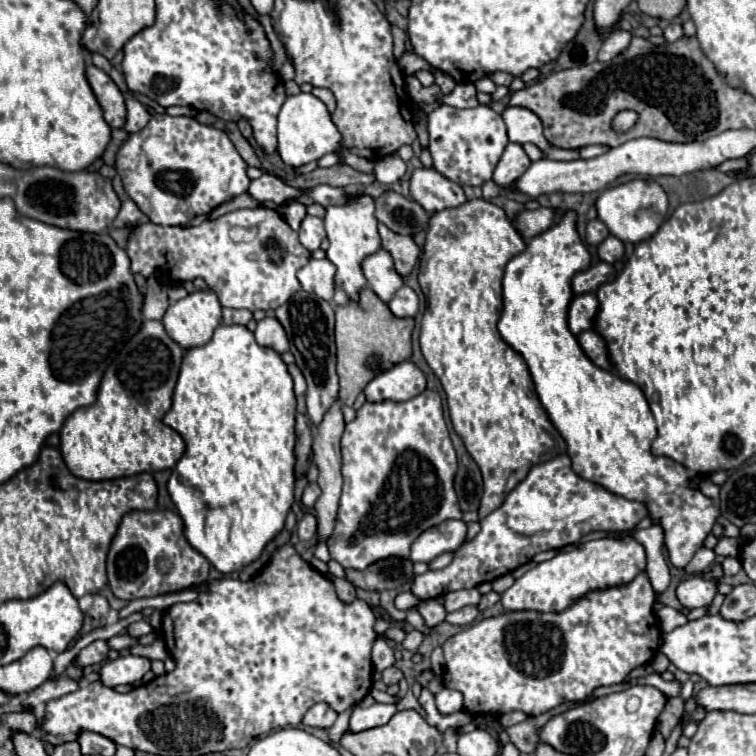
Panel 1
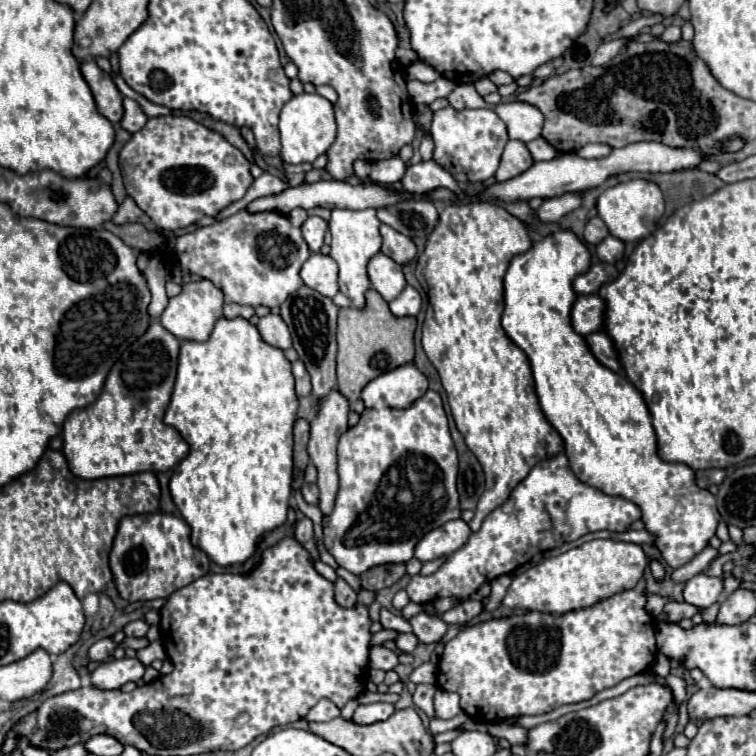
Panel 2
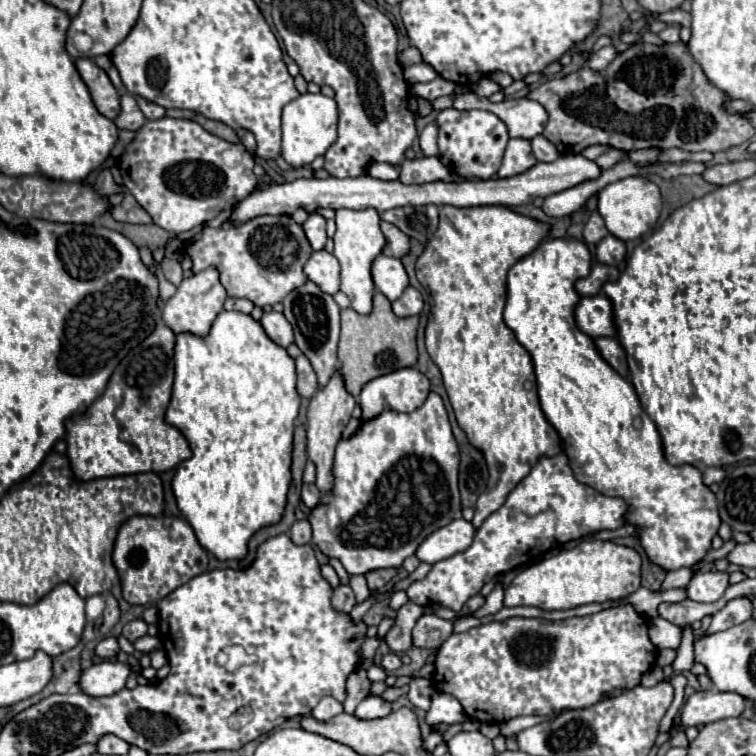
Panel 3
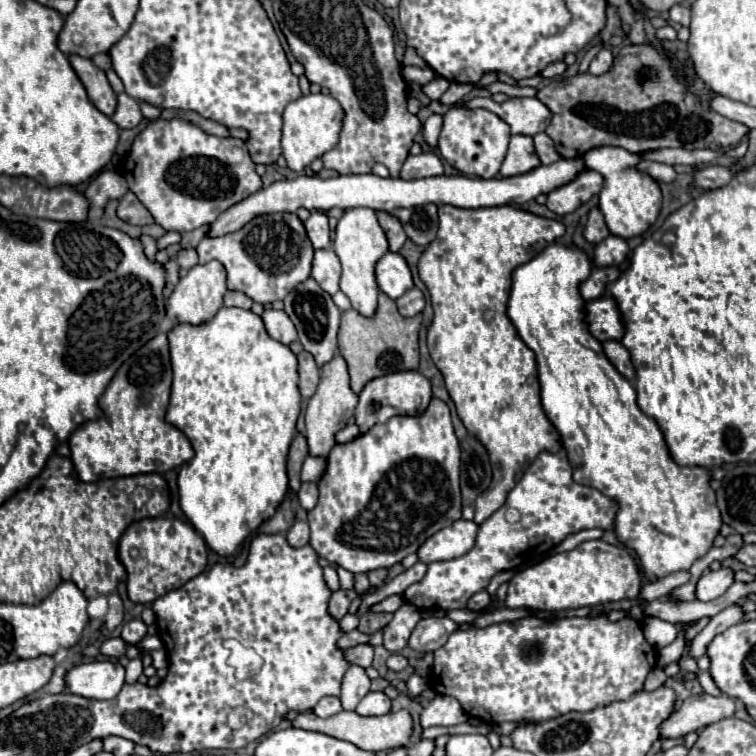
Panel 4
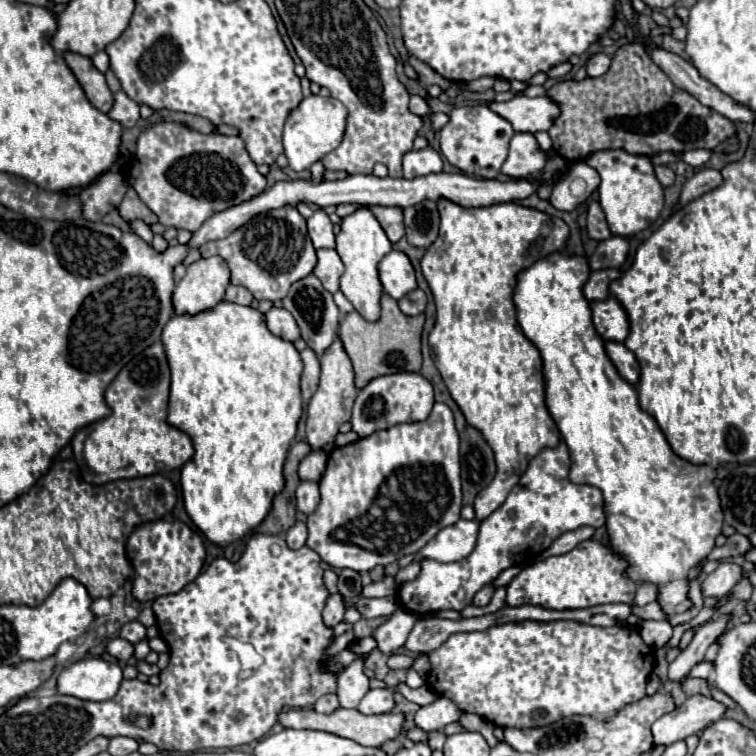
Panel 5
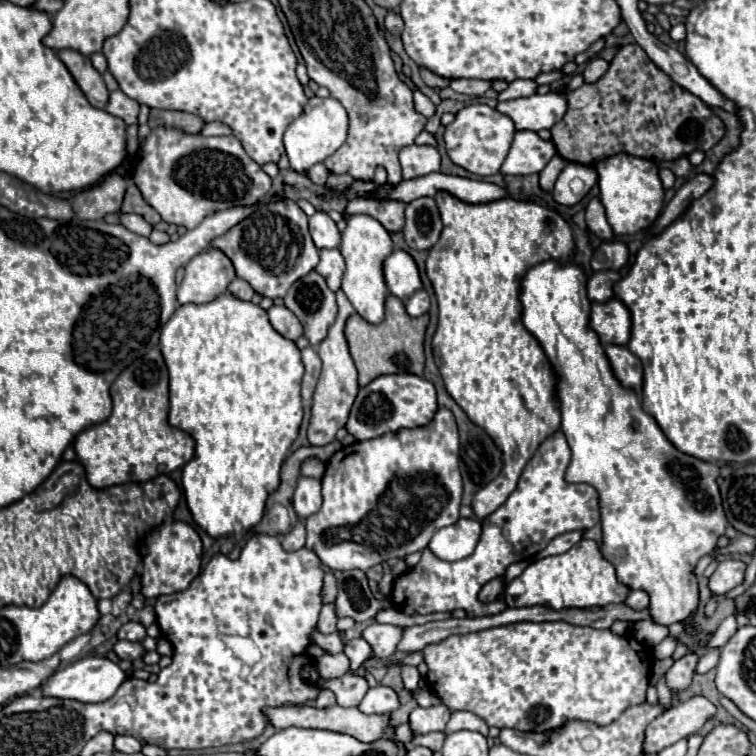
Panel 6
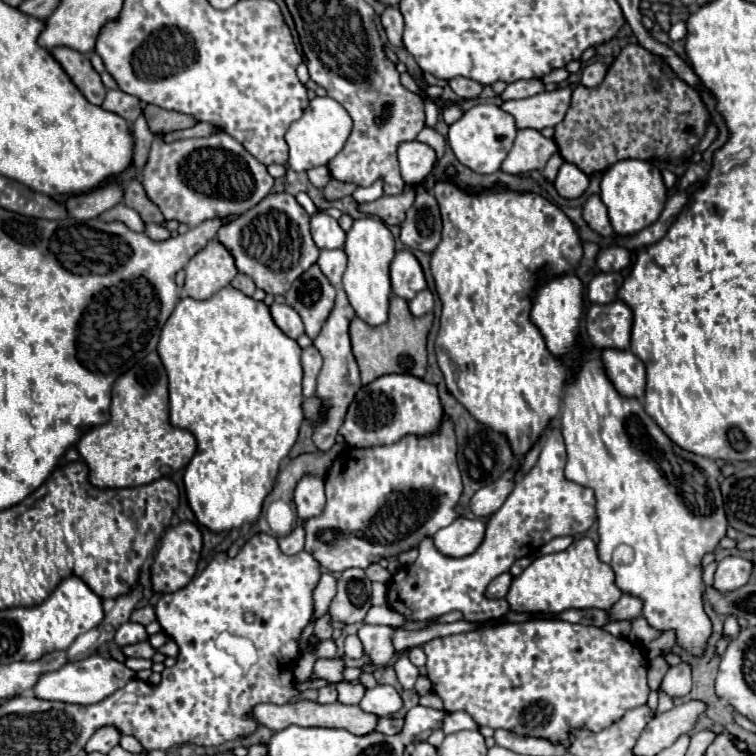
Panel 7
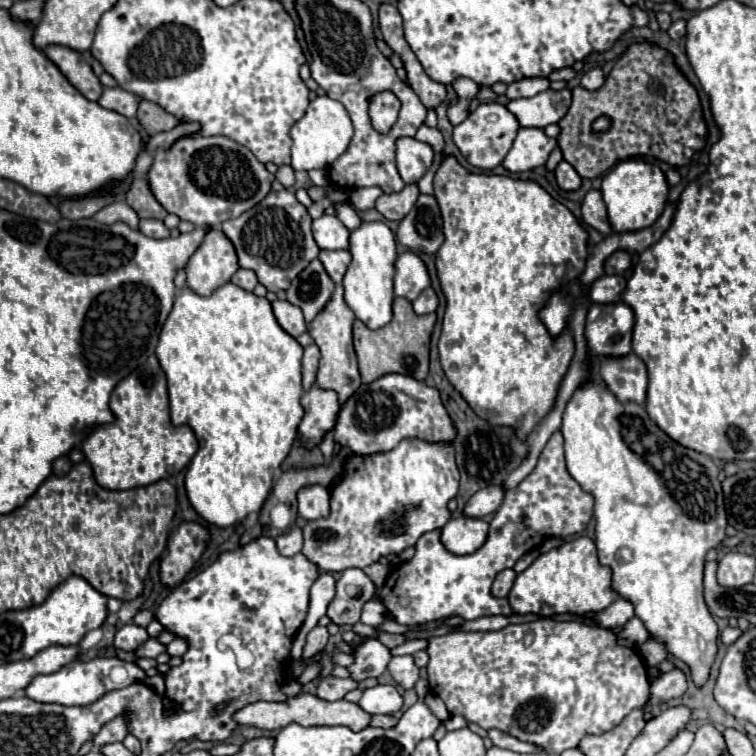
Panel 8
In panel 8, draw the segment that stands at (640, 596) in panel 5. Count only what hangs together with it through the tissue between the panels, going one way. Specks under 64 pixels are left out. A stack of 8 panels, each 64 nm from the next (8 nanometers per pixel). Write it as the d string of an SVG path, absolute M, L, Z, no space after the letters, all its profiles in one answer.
M618 598L614 604L610 604L606 610L598 612L594 616L594 622L596 626L602 626L602 628L616 628L616 626L622 626L624 622L628 622L630 618L634 618L634 606L622 598Z

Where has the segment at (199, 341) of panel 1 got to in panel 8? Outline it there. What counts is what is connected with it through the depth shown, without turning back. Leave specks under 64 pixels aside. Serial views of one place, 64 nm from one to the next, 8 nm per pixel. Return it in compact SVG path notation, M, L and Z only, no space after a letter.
M210 228L198 250L188 260L188 286L196 294L212 294L218 286L230 282L238 268L234 244L226 238L226 234L222 234L222 230Z

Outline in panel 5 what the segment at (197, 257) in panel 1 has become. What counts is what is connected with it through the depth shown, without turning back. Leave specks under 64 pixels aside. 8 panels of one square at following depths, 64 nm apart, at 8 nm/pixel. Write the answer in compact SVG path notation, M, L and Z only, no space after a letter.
M282 206L260 216L234 230L222 240L206 242L200 248L202 256L222 256L232 272L232 284L246 286L256 300L282 300L296 280L308 276L316 266L316 250L306 230L304 216L296 206Z

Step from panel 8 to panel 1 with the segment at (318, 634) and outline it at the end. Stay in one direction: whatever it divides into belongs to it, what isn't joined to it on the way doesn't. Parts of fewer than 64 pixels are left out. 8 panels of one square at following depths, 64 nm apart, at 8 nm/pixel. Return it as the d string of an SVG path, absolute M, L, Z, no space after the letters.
M334 578L334 586L336 586L336 594L342 602L350 604L356 600L356 588L346 578Z

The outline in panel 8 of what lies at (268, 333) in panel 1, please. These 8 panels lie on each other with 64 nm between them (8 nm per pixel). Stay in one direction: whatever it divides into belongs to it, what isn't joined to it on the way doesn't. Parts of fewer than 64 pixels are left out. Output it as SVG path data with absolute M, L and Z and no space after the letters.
M276 300L272 302L274 308L274 316L278 320L278 324L294 338L298 338L300 334L306 332L306 322L302 316L302 310L298 310L298 306L286 302L286 300Z

